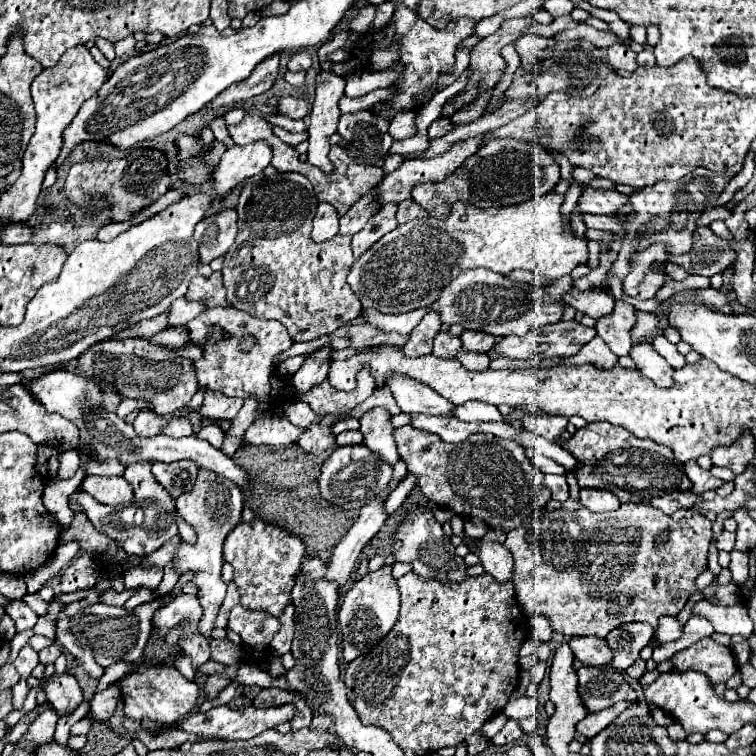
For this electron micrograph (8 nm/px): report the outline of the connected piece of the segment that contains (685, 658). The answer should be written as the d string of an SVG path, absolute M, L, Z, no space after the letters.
M712 638L698 640L690 648L674 654L672 662L674 670L704 672L712 680L712 684L726 682L738 670L732 650L728 646L716 644Z

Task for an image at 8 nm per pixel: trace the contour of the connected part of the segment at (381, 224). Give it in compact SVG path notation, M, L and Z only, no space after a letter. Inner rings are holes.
M386 204L380 208L380 212L358 232L352 236L352 254L358 260L374 242L378 242L384 234L392 232L398 222L396 222L396 212L398 204Z

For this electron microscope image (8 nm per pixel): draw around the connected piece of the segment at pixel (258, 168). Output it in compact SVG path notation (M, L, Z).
M262 140L230 148L222 156L220 166L214 172L214 190L218 194L230 192L236 184L244 182L246 178L262 174L264 168L270 166L270 160L272 160L272 148L268 142Z

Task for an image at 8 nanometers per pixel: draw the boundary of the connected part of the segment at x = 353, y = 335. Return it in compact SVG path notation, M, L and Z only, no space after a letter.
M352 326L350 332L348 332L348 338L350 338L350 346L352 348L362 348L362 346L382 346L382 344L390 344L390 346L398 346L402 348L408 340L408 336L402 336L402 334L390 334L390 332L380 332L378 328L374 326Z

